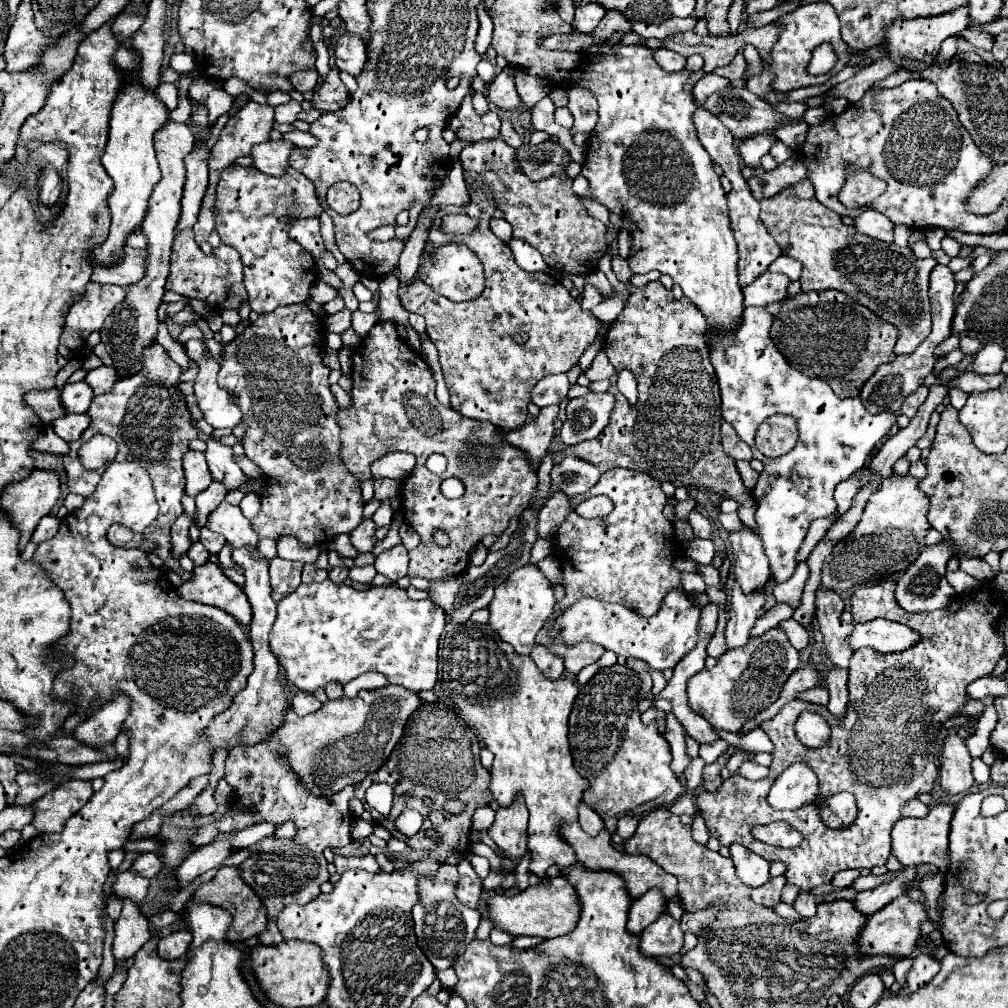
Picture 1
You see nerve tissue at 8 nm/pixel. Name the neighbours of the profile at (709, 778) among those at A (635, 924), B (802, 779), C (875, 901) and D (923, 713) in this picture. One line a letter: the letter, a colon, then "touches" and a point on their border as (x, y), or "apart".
A: apart
B: apart
C: apart
D: touches (715, 789)

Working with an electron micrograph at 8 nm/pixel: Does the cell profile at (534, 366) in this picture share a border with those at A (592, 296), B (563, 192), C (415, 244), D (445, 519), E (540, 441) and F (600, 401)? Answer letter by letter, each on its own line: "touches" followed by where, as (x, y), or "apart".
A: touches (581, 306)
B: touches (487, 186)
C: touches (427, 230)
D: touches (473, 418)
E: touches (512, 429)
F: apart

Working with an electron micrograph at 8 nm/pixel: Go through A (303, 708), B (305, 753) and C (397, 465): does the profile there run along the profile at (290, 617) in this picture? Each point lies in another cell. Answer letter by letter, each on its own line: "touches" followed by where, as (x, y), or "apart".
A: touches (307, 691)
B: touches (403, 686)
C: apart

